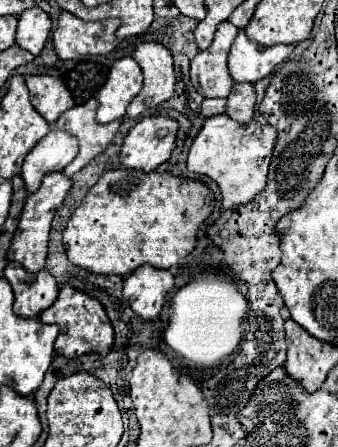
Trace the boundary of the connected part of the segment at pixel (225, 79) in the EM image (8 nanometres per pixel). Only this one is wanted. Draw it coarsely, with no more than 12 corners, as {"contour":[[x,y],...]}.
{"contour":[[221,23],[209,49],[191,61],[203,97],[227,97],[227,53],[237,27]]}

